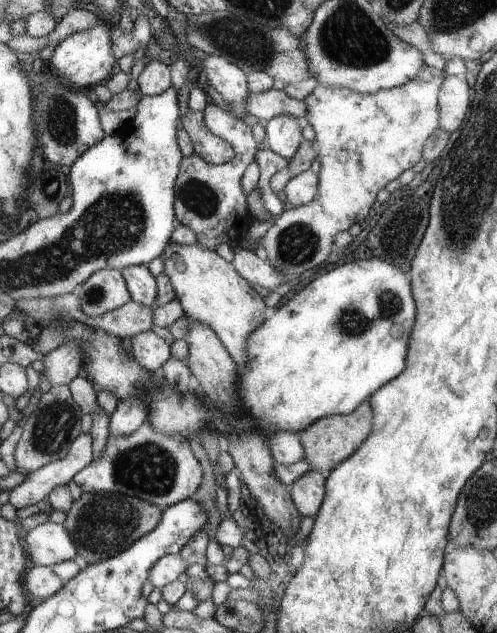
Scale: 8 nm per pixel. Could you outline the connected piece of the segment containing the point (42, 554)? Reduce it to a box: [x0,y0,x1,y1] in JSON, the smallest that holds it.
[24,521,79,567]

